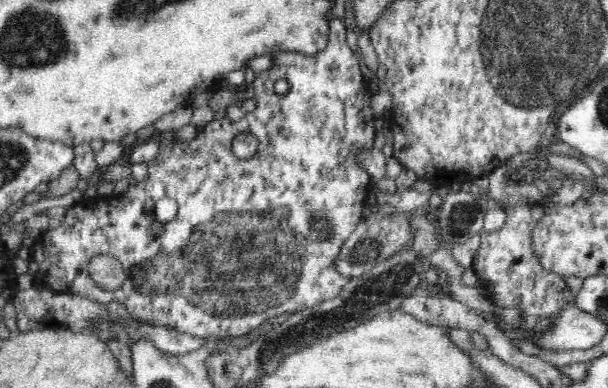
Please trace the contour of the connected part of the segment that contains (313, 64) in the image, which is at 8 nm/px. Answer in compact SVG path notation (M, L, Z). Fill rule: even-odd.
M339 19L330 23L329 41L320 52L313 55L302 55L298 54L298 51L276 51L269 55L272 59L271 68L256 74L254 82L252 82L252 88L256 90L256 102L258 104L256 104L256 110L246 114L248 120L244 118L244 120L239 119L233 123L228 118L216 119L216 122L212 120L212 122L201 126L199 134L192 144L178 146L178 143L174 143L174 146L163 146L159 149L157 157L148 163L148 170L142 181L138 181L135 185L129 185L128 190L120 195L113 193L106 197L99 195L95 197L84 196L79 204L67 209L65 217L58 227L39 234L31 246L31 260L34 260L40 267L39 271L33 276L34 286L36 288L54 289L60 293L77 295L84 299L96 300L98 303L104 302L109 297L126 306L128 313L132 315L132 319L142 320L142 323L148 323L152 327L175 326L183 332L205 336L205 338L219 343L234 342L236 338L250 336L252 331L258 330L262 326L283 325L296 311L313 308L327 299L339 296L344 284L348 284L352 278L343 278L331 262L334 257L338 256L343 241L354 232L355 226L362 220L362 209L367 205L368 196L374 190L371 186L372 177L364 171L364 167L358 161L358 150L370 150L370 148L373 148L372 144L374 144L376 132L374 121L378 117L372 111L371 98L373 93L370 91L368 79L364 75L363 62L346 43L346 27ZM280 78L286 78L290 82L291 88L287 94L279 95L274 91L274 84ZM234 130L236 130L236 134L238 132L250 132L258 138L260 146L258 146L258 152L256 152L254 158L238 160L234 154L230 154L230 142L234 140ZM162 198L174 198L178 205L178 212L174 220L162 223L162 234L154 237L150 235L148 226L156 221L154 204ZM98 255L113 256L122 263L124 273L126 273L126 280L110 296L107 296L104 290L96 285L86 272L92 257Z

